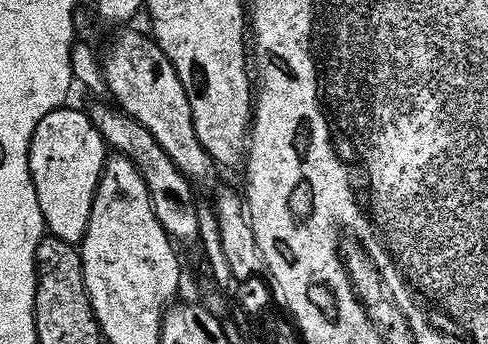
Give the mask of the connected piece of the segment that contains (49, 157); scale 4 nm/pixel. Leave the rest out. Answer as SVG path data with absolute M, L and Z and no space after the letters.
M70 107L54 109L37 123L29 143L27 162L43 224L52 238L68 243L82 242L91 218L95 189L103 173L103 162L108 156L109 149L103 136L84 110L82 113Z

